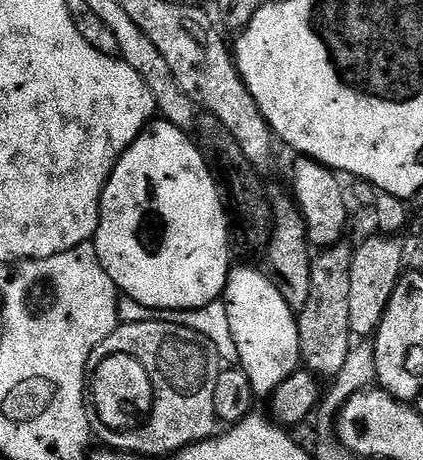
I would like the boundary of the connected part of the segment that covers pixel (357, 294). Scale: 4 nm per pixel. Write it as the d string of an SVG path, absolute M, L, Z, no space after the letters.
M372 236L362 241L353 251L349 276L349 324L357 338L372 337L384 318L385 308L403 273L403 252L396 239Z

